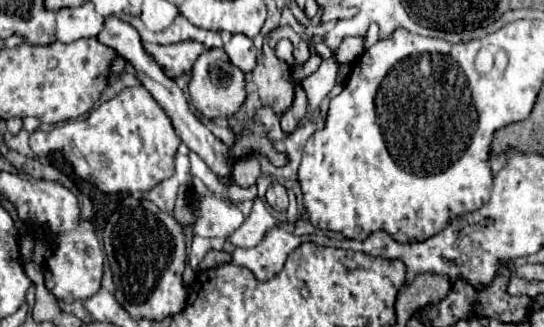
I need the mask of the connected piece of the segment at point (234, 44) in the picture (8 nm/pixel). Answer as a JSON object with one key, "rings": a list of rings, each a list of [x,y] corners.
{"rings":[[[232,35],[232,39],[224,45],[224,51],[228,53],[230,61],[244,73],[252,71],[256,67],[256,49],[252,45],[252,39],[246,35]]]}

